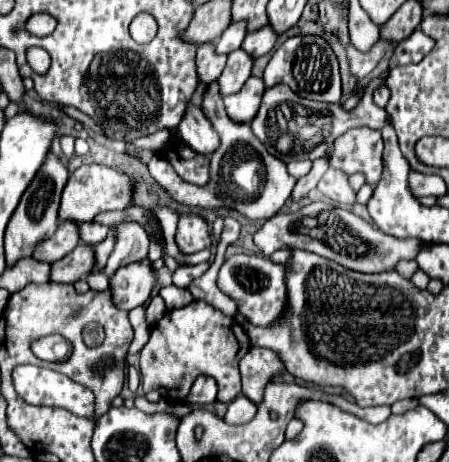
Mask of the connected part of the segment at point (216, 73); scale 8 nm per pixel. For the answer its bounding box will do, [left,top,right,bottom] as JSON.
[196,44,226,86]

